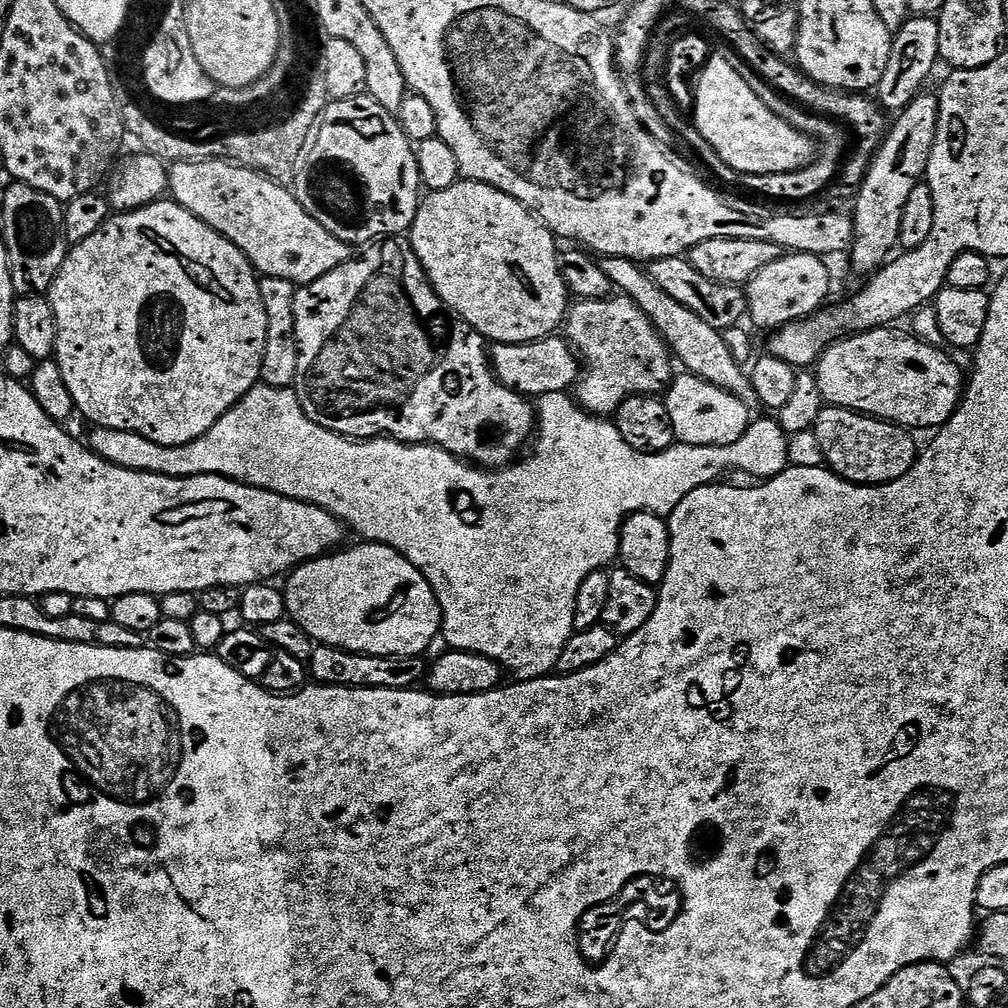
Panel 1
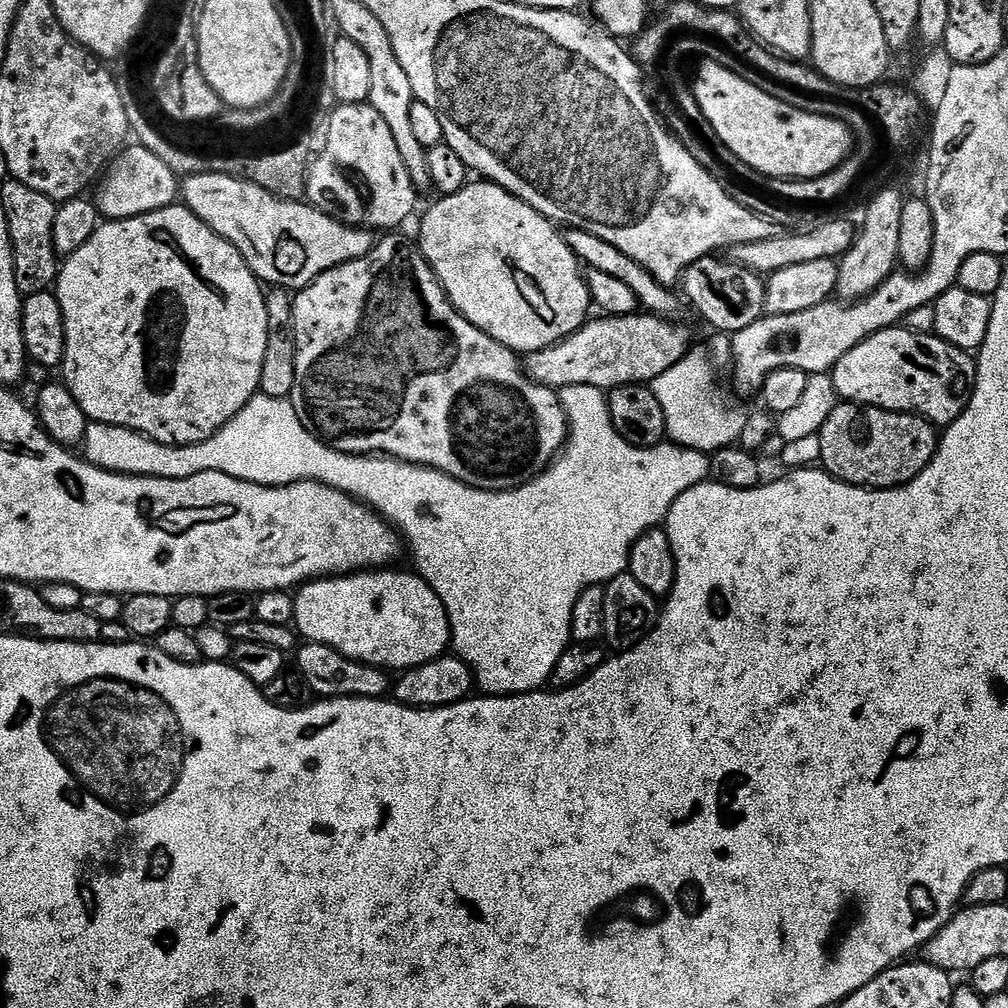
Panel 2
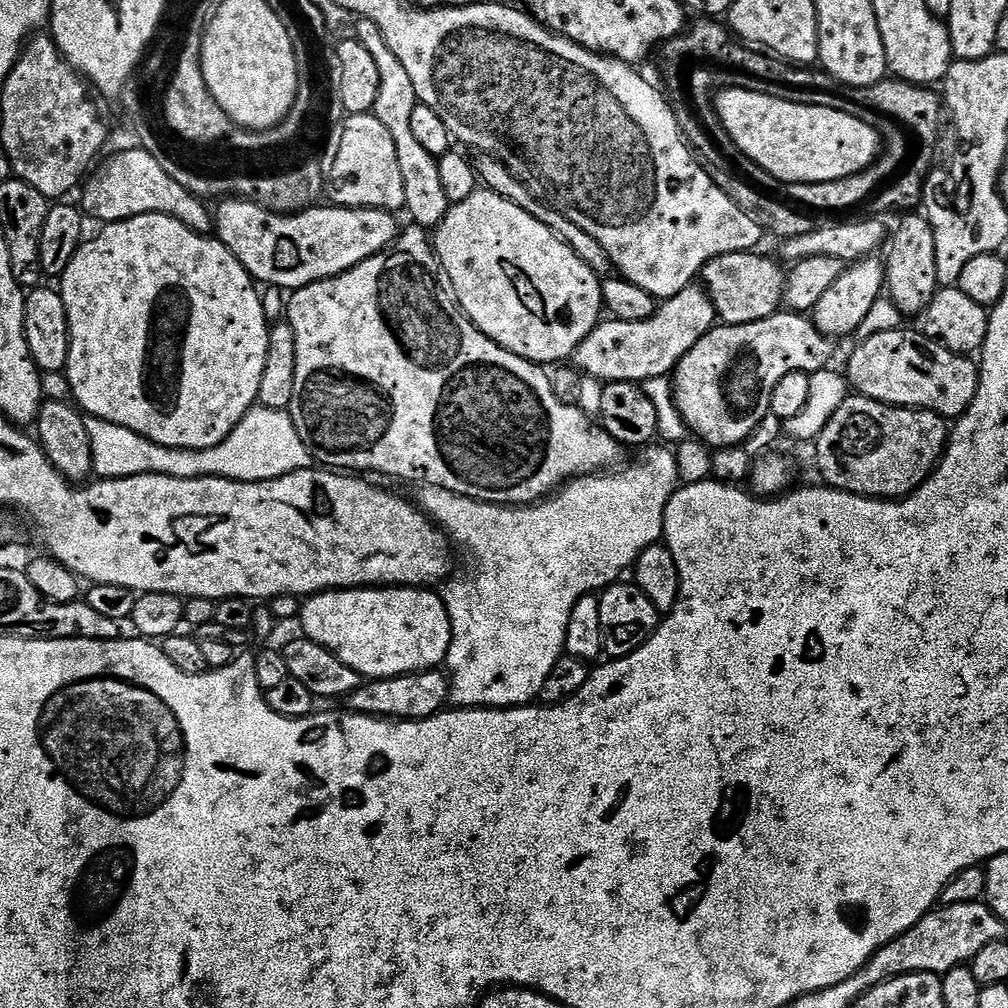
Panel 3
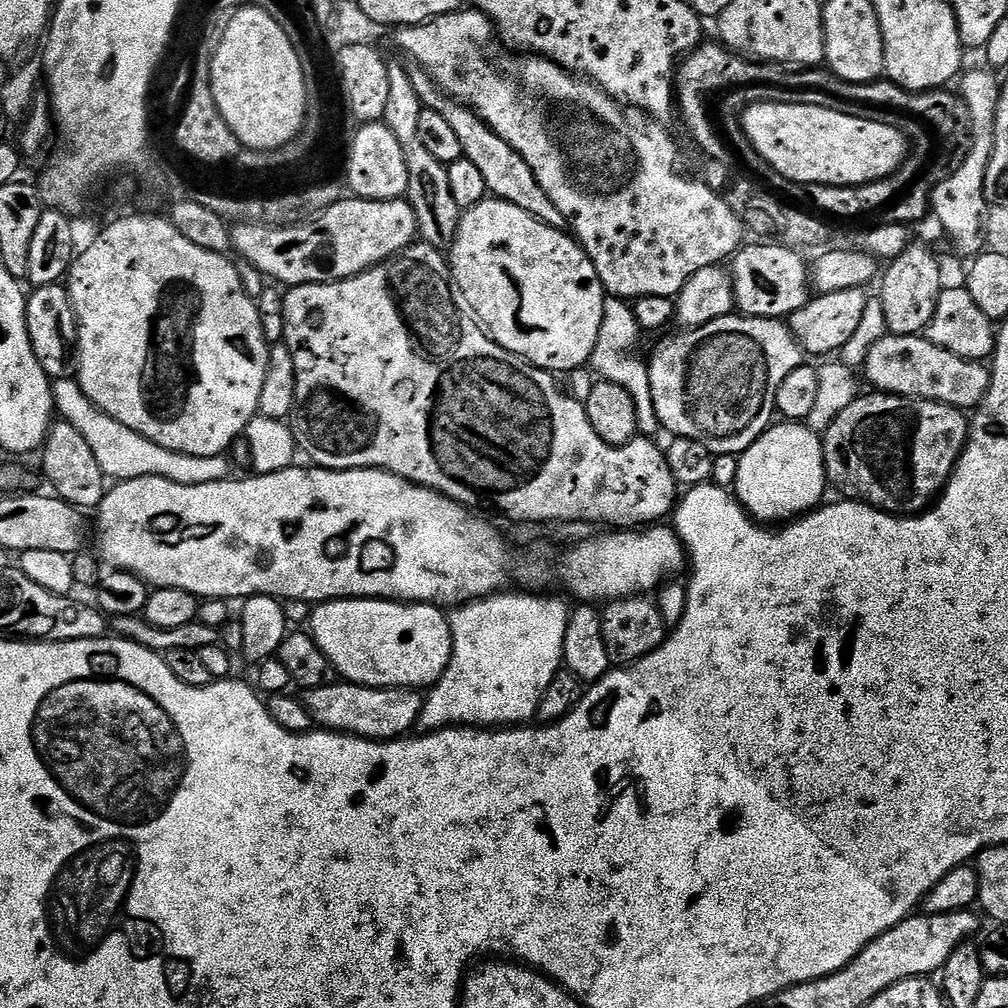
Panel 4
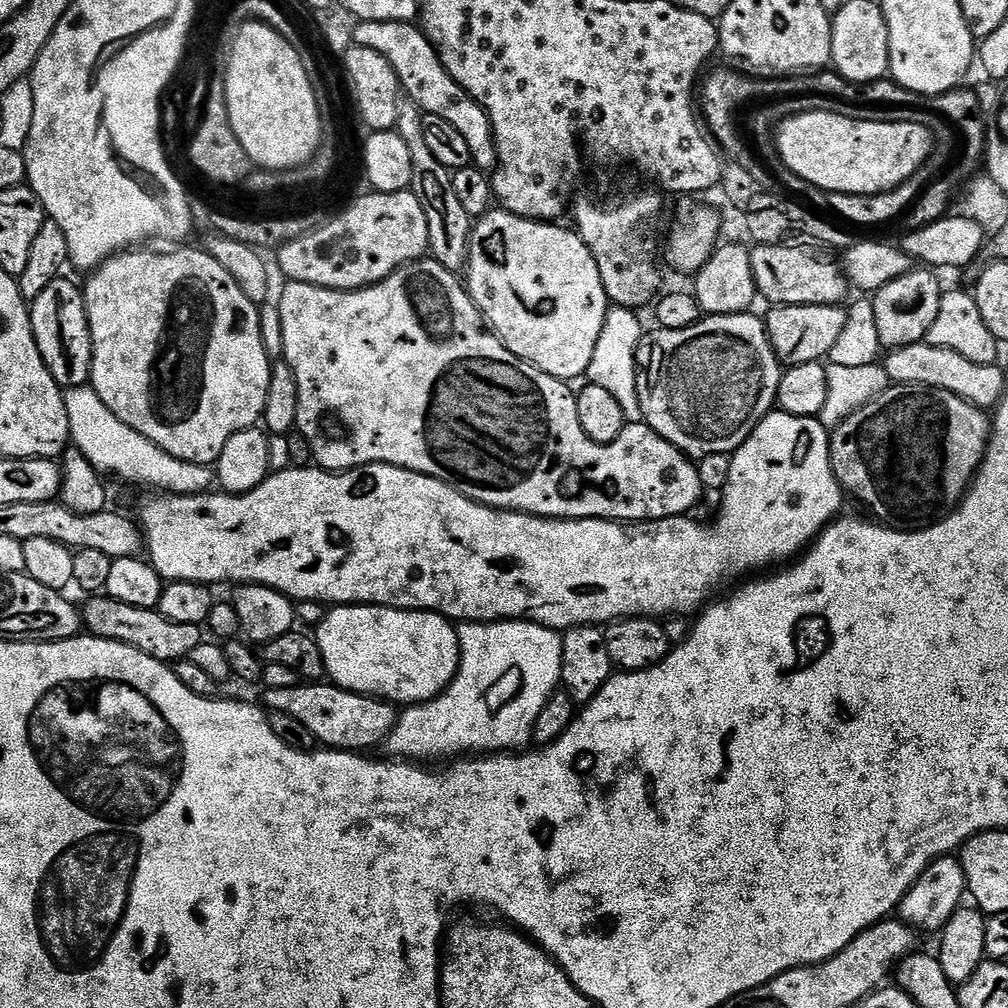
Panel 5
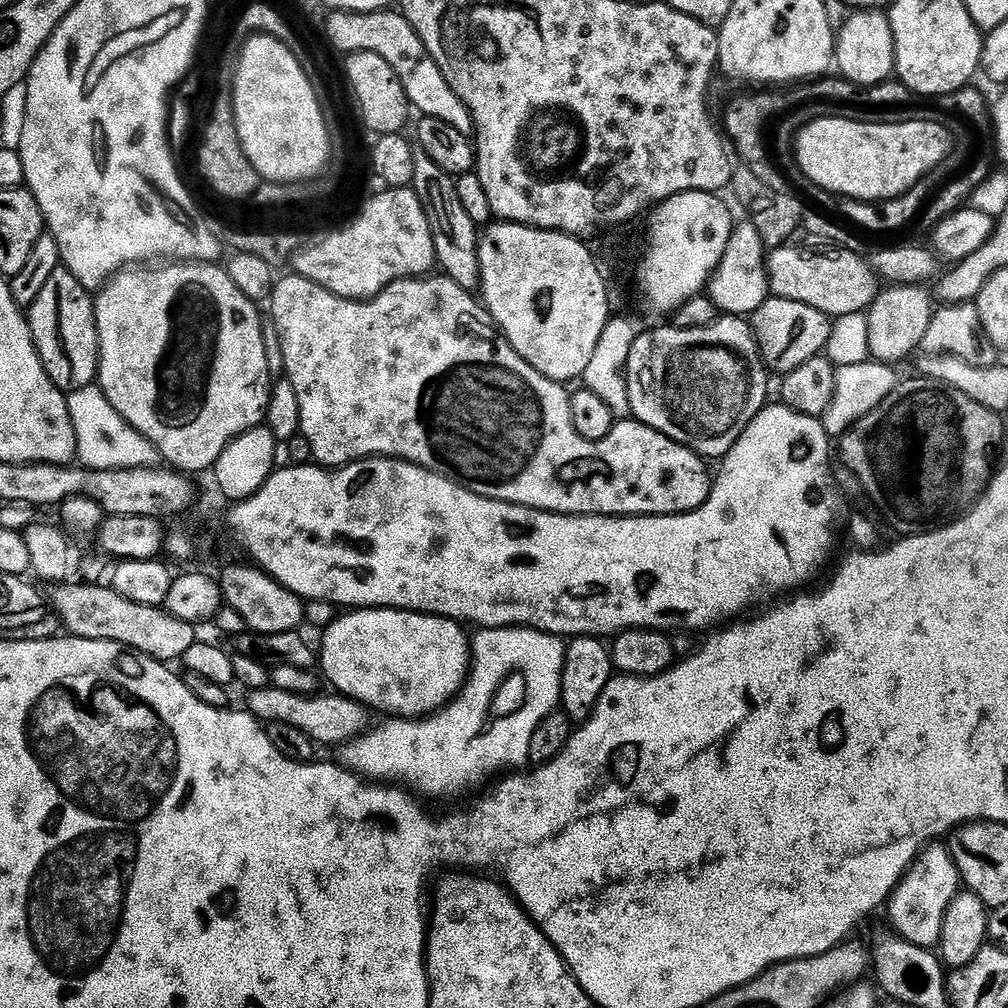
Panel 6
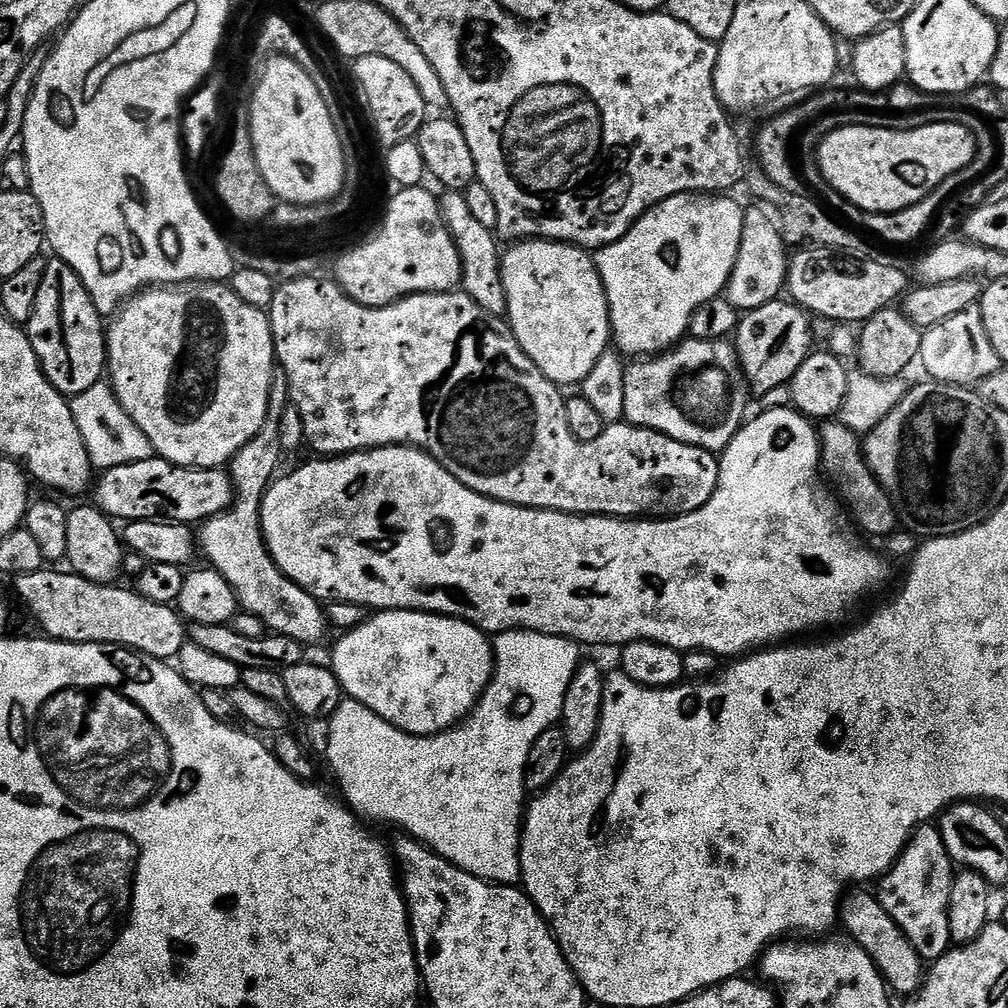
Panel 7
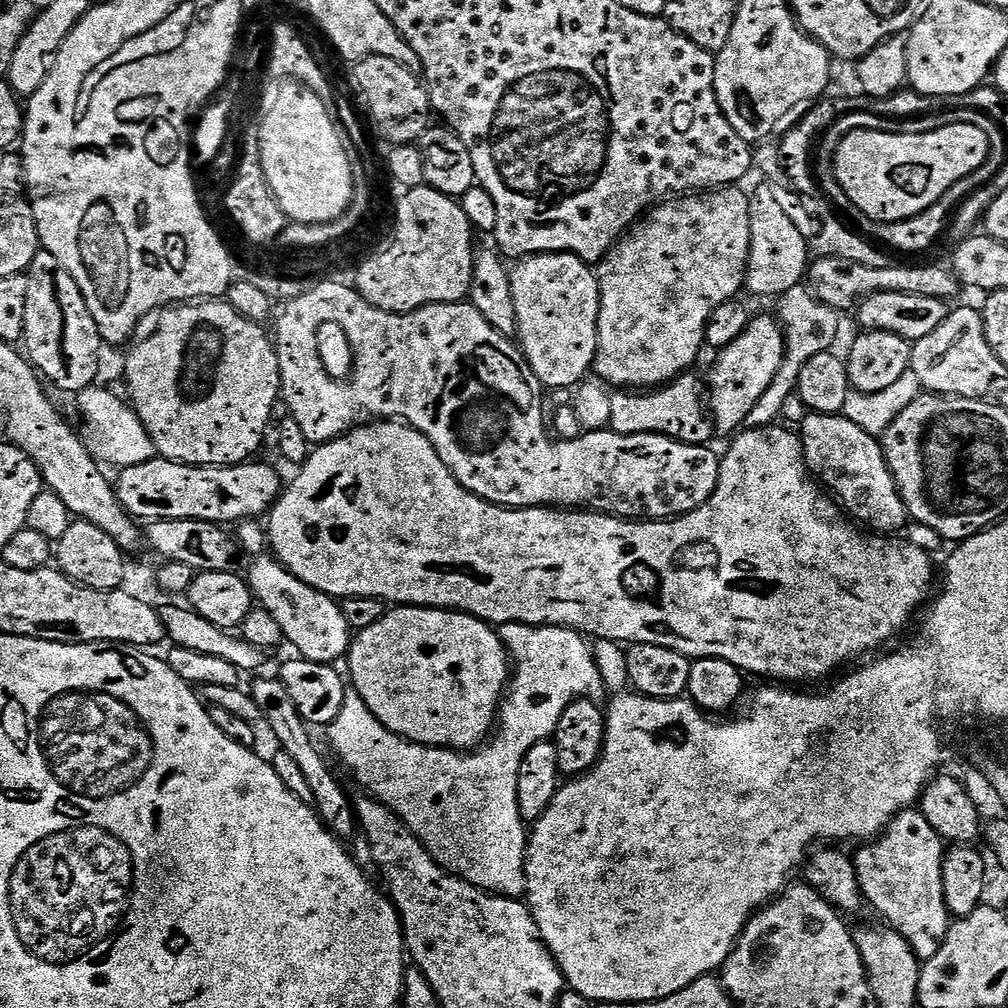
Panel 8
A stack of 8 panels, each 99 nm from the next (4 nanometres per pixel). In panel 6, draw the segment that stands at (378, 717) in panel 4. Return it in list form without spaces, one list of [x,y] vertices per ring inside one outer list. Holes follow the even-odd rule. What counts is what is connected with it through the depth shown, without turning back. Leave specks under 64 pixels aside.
[[[269,686],[249,691],[246,696],[248,697],[246,708],[265,725],[283,722],[286,726],[294,726],[302,730],[302,734],[310,737],[313,744],[317,746],[323,746],[323,744],[342,746],[365,729],[369,723],[367,722],[369,713],[359,700],[351,700],[349,696],[339,694],[331,695],[302,696],[290,694],[290,690],[278,690]]]

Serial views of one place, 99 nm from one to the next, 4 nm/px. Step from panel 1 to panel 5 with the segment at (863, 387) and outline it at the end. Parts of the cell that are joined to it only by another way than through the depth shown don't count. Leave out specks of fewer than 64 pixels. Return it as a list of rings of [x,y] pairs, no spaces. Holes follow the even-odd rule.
[[[927,342],[894,348],[885,356],[882,365],[892,384],[919,384],[922,388],[946,390],[974,407],[985,410],[995,409],[1000,399],[1006,395],[1004,372],[999,363],[970,362],[970,358],[954,354],[954,350],[930,346]]]

